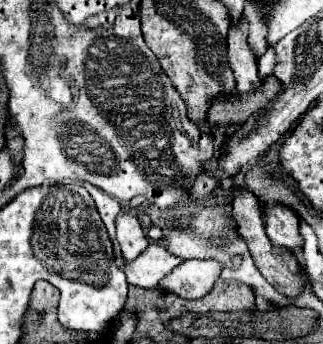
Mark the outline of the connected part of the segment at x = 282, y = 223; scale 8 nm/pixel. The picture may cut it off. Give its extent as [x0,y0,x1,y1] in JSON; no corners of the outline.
[263,204,303,248]

